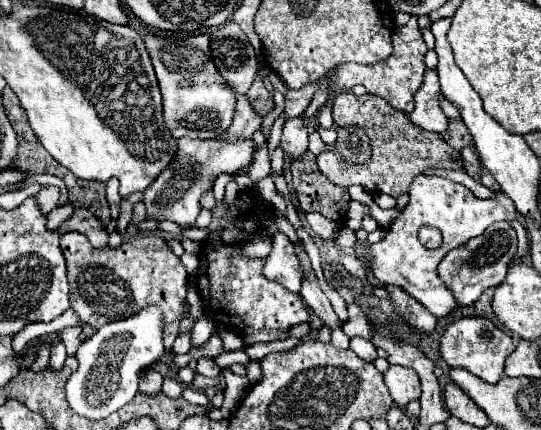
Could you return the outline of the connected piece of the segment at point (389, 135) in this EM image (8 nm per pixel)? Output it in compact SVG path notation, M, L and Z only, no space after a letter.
M343 91L335 95L333 99L333 119L337 127L359 127L365 131L365 135L371 141L371 157L365 163L351 163L341 159L337 149L329 149L317 155L317 165L329 181L333 181L339 187L349 187L349 185L361 185L367 189L371 195L391 195L399 197L407 193L407 185L411 181L425 173L427 169L463 169L463 161L457 149L453 149L439 133L425 131L417 127L407 113L393 109L385 99L377 95L363 95L357 97L351 91Z

